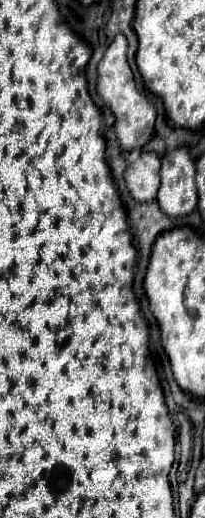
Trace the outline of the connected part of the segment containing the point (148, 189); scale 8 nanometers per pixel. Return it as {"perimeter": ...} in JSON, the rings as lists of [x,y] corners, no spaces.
{"perimeter":[[[142,152],[124,172],[128,190],[138,202],[152,202],[160,186],[160,156],[156,152]]]}

